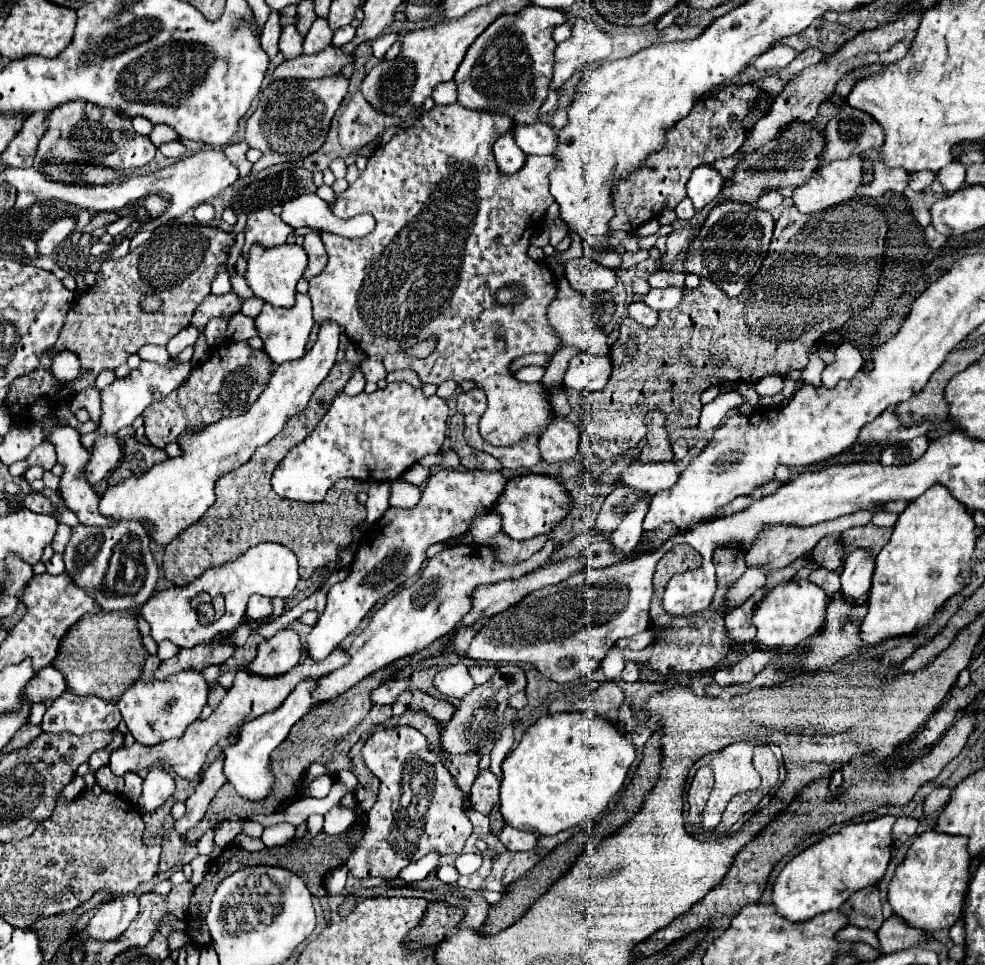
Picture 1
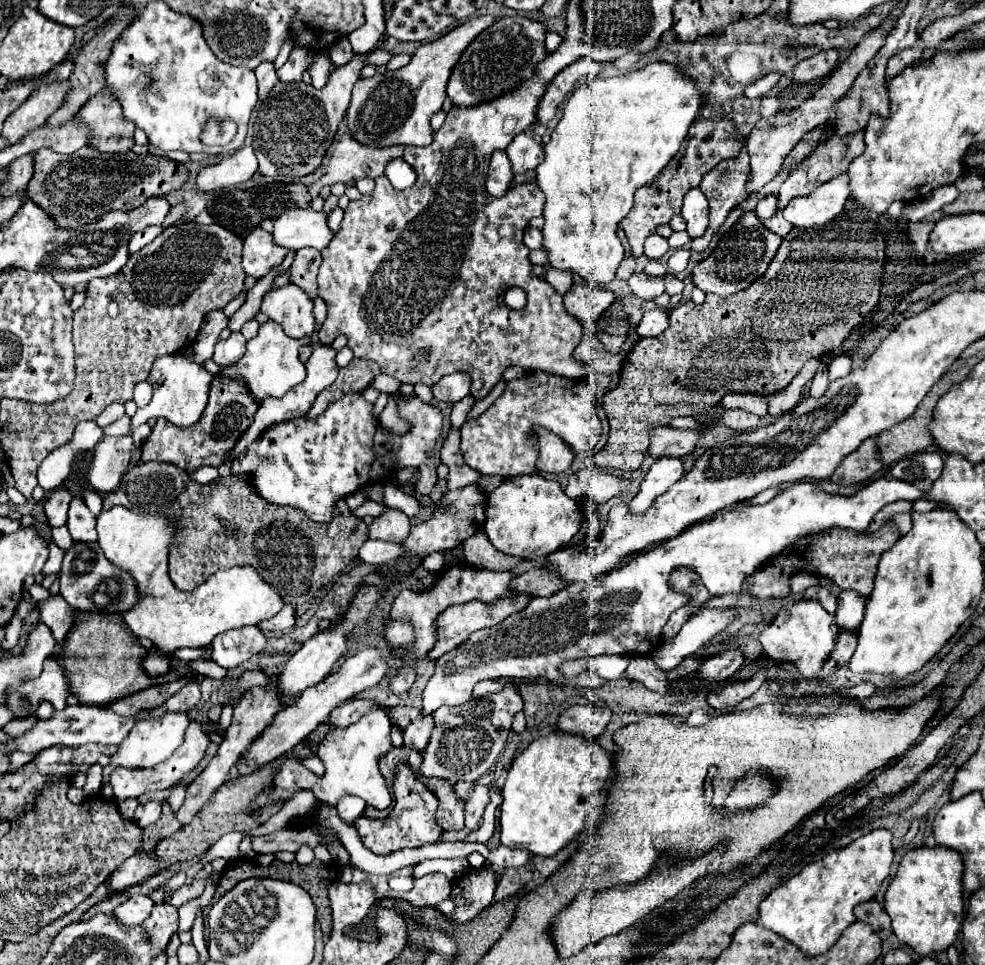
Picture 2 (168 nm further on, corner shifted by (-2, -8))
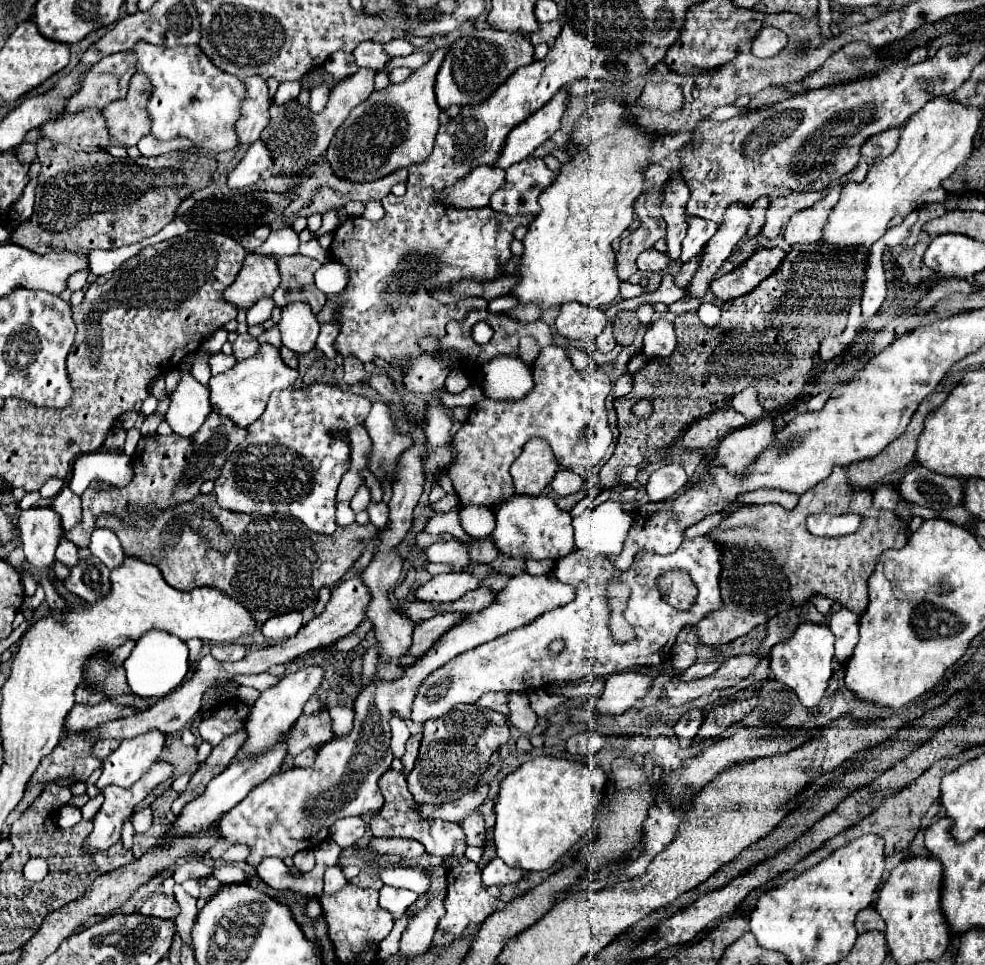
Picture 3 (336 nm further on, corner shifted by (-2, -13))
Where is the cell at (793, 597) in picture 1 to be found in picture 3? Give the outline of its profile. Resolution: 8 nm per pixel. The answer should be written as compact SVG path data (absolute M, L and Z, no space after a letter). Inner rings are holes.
M803 621L787 641L773 645L773 649L769 653L771 671L773 671L775 679L779 679L787 687L791 687L797 693L797 697L801 699L801 703L809 709L817 707L817 703L821 701L821 697L827 689L827 681L837 667L833 643L835 643L835 637L825 623Z

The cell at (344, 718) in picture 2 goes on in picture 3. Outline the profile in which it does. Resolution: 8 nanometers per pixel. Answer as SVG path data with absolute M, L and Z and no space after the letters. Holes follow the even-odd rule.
M321 709L311 715L301 715L293 727L291 739L289 739L289 753L299 755L307 747L319 747L321 743L327 743L333 739L333 727L331 727L331 715L329 709Z

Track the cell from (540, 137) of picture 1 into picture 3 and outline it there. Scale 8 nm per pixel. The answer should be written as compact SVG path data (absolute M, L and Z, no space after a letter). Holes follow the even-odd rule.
M527 157L507 169L505 187L493 193L491 209L515 215L515 213L539 213L537 197L551 183L553 171L547 169L543 159Z

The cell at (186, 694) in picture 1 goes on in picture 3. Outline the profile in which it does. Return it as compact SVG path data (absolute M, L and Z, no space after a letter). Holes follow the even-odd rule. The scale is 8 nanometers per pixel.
M151 729L145 735L139 735L131 741L121 741L121 745L103 761L103 773L95 783L97 789L105 789L107 785L131 787L139 781L157 761L167 741L167 733L159 729Z

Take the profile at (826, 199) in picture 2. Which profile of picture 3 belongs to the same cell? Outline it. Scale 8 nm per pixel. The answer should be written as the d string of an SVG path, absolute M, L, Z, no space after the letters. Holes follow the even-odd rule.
M841 185L833 187L829 191L829 195L821 201L817 201L815 205L807 207L807 209L801 209L799 213L795 213L785 229L783 229L783 237L791 241L791 245L795 243L813 243L813 241L819 241L821 239L821 231L823 231L823 225L827 223L829 219L829 213L831 209L835 207L837 203L837 195L841 193Z

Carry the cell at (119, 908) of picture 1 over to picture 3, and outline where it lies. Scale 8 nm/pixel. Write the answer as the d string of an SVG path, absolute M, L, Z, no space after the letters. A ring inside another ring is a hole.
M153 895L141 905L141 911L137 913L161 917L161 919L175 919L179 913L179 905L171 895Z

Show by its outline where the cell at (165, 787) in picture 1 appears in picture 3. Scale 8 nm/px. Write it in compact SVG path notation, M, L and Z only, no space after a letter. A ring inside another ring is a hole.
M141 809L133 813L133 825L135 825L135 833L145 833L151 825L153 825L153 813L151 809Z

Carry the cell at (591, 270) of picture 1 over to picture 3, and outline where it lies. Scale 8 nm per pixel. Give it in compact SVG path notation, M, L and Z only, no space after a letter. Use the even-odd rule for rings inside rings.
M579 301L565 303L557 317L557 333L569 339L583 339L593 343L595 337L607 327L607 315L603 309L587 307Z

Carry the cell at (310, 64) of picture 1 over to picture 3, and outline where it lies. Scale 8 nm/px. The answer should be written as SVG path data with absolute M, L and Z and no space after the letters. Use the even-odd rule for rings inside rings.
M393 39L393 41L385 43L383 49L391 57L405 57L405 55L411 55L415 51L415 47L409 41L403 41L403 39Z

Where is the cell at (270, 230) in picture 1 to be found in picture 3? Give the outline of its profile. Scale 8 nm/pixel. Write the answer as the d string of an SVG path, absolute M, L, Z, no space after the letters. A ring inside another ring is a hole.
M247 253L243 269L239 271L239 277L231 285L231 289L227 289L225 297L233 305L249 309L259 297L271 295L279 285L279 281L281 275L275 257L261 253Z

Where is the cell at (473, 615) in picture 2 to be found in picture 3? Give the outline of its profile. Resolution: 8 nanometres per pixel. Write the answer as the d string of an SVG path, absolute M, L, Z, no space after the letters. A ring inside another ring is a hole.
M443 613L435 615L423 623L419 623L419 629L415 629L415 641L411 645L411 653L403 657L405 665L413 665L421 655L425 655L451 627L459 625L467 615L465 613Z

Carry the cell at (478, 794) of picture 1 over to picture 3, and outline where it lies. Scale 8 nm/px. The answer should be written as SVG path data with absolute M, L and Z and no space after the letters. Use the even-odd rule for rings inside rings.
M475 811L471 815L467 815L461 823L465 835L467 835L467 845L475 845L481 847L483 839L485 839L485 823L483 823L483 815L481 811Z

